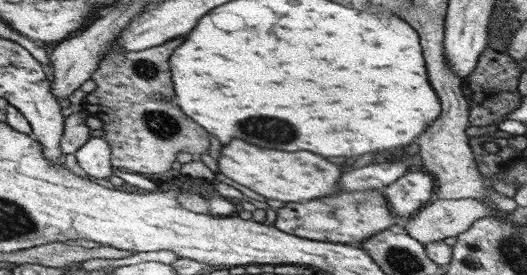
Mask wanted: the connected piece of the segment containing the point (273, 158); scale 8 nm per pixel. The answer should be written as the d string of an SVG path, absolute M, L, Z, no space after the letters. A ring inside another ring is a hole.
M231 140L227 146L221 148L216 161L219 173L267 200L295 203L333 196L339 192L337 182L341 176L341 168L333 162L327 162L319 154L311 154L307 150L299 150L299 152L263 150L243 144L241 140Z

